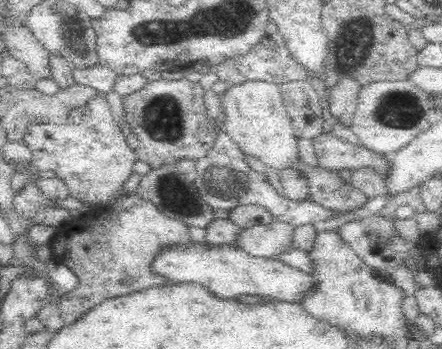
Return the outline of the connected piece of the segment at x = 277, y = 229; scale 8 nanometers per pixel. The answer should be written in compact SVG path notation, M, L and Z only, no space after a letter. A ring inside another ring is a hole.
M273 219L270 224L245 229L238 245L252 256L279 258L281 254L298 249L293 246L295 226Z

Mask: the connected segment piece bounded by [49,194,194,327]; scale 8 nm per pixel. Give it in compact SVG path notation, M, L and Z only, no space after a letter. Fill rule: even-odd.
M128 194L124 200L110 209L92 209L88 216L83 216L81 212L76 216L75 221L62 225L55 235L55 241L50 246L51 251L49 254L51 258L57 263L69 266L79 278L79 285L72 292L63 293L58 303L60 318L64 323L64 327L73 325L95 306L111 298L138 293L152 287L178 284L175 280L170 280L165 274L155 272L153 262L158 260L164 249L187 247L189 244L194 243L187 224L164 216L158 210L158 207L136 194Z

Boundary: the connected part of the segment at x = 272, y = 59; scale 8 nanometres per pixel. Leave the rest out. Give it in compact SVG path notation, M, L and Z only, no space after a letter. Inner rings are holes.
M270 22L262 46L234 60L228 60L247 83L286 84L286 82L305 81L307 70L298 59L294 59L278 28Z

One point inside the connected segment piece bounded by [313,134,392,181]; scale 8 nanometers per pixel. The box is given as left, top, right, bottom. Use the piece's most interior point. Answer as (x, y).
(333, 154)

